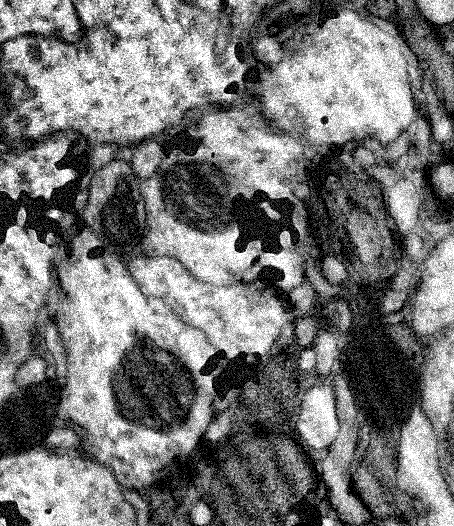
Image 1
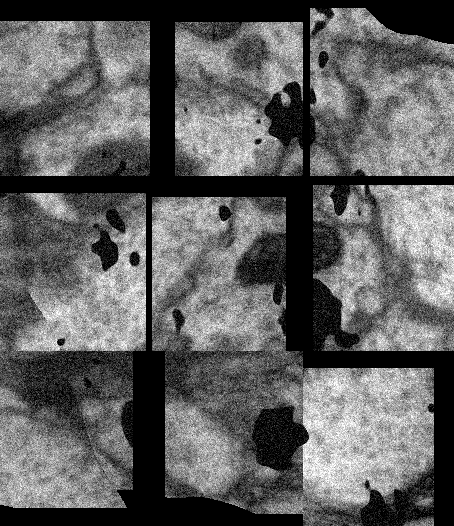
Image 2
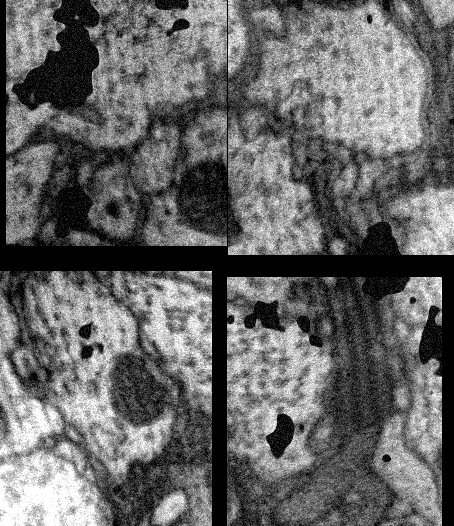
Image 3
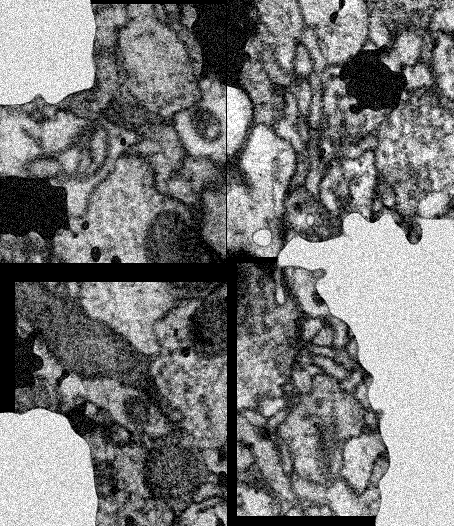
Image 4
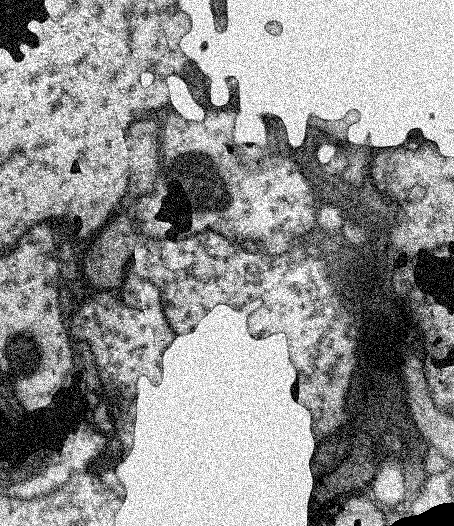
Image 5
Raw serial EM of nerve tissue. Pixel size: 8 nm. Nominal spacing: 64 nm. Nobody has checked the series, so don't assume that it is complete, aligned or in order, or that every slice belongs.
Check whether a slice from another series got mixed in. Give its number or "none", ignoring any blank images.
4

